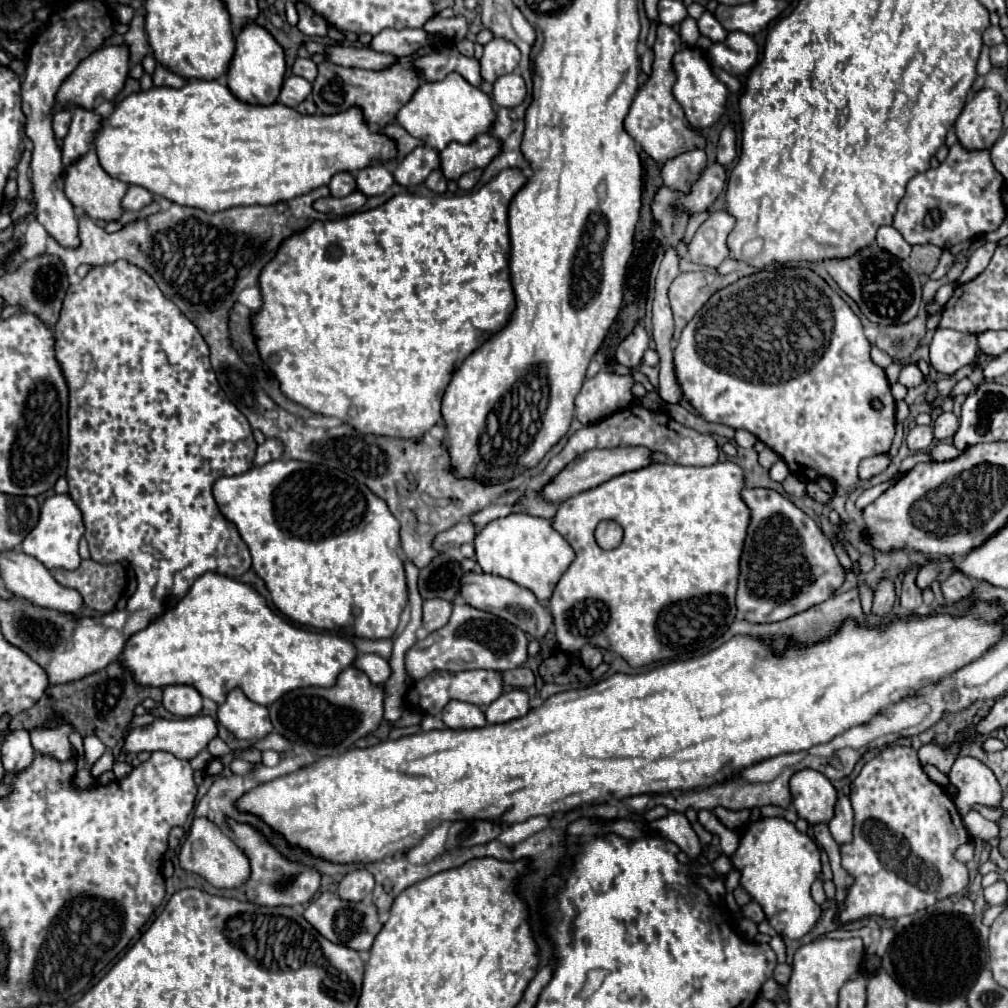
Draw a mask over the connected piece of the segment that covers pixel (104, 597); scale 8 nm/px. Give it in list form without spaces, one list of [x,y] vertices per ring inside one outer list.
[[[83,559],[75,571],[55,569],[53,577],[61,585],[79,591],[85,605],[99,613],[113,611],[125,591],[125,571],[119,563],[101,565],[93,559]]]

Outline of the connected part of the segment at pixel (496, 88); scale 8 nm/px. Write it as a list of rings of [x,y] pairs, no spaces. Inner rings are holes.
[[[509,73],[499,77],[493,83],[493,101],[501,107],[517,107],[523,99],[525,99],[525,81],[521,79],[521,75]]]

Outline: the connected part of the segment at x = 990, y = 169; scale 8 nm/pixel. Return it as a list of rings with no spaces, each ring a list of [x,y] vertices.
[[[955,143],[939,167],[919,173],[907,183],[907,193],[899,201],[893,227],[909,245],[931,243],[941,249],[951,249],[997,231],[1007,215],[1001,193],[1003,177],[995,171],[989,151],[965,151]]]

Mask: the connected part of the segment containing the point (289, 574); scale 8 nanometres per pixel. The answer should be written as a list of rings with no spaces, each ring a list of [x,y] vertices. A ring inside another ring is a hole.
[[[277,459],[277,461],[271,461],[261,467],[251,467],[243,475],[217,479],[217,483],[213,485],[213,497],[215,497],[215,503],[217,503],[219,511],[223,513],[223,517],[237,527],[241,539],[247,543],[251,557],[253,557],[253,569],[265,581],[265,587],[271,593],[273,605],[281,613],[285,613],[291,621],[307,625],[307,627],[323,629],[323,631],[335,631],[335,633],[343,633],[343,629],[353,627],[353,633],[361,639],[391,639],[395,635],[401,613],[403,613],[403,609],[407,605],[407,597],[409,597],[403,561],[397,555],[399,521],[391,515],[391,511],[387,509],[387,503],[383,499],[379,499],[377,495],[373,495],[365,485],[357,483],[353,477],[345,475],[339,469],[329,469],[323,465],[313,465],[313,463],[293,461],[293,459]]]

